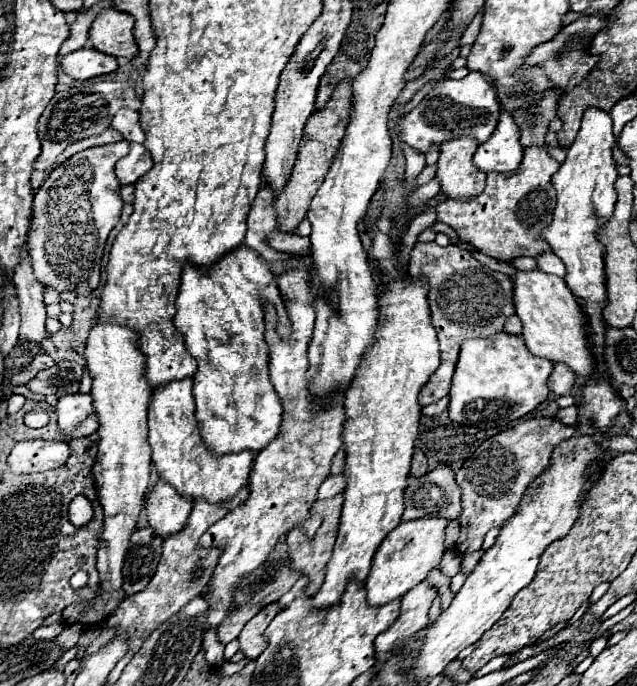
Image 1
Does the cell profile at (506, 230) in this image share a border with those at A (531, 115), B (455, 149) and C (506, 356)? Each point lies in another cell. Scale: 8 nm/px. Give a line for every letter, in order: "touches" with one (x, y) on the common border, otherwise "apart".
A: touches (536, 145)
B: touches (471, 196)
C: apart

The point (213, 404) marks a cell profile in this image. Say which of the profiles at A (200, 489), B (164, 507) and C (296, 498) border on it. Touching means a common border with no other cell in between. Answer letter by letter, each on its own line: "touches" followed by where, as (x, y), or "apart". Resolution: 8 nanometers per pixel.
A: touches (202, 435)
B: apart
C: touches (268, 351)

